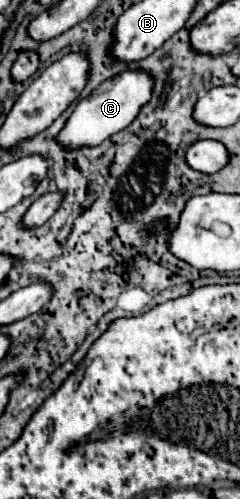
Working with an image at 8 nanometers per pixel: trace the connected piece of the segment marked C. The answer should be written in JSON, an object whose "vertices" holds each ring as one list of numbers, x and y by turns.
{"vertices":[[128,69,128,71,122,71,122,73,106,79,86,99,82,99,78,103,78,107,70,115,66,127,58,135,60,145,64,149,100,145,104,139,126,129,136,119,140,109,150,101,152,89,154,89,154,77,142,69]]}

